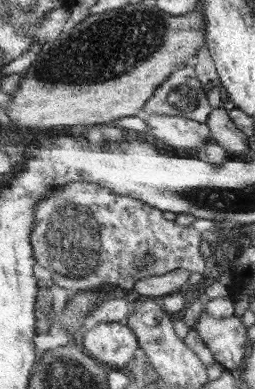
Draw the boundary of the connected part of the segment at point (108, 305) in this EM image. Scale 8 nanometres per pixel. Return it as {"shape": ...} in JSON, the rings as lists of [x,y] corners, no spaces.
{"shape":[[[123,294],[113,296],[110,300],[106,300],[96,307],[91,315],[87,317],[84,331],[91,330],[95,325],[104,322],[123,322],[126,323],[129,315],[137,308],[134,305],[134,296]]]}

